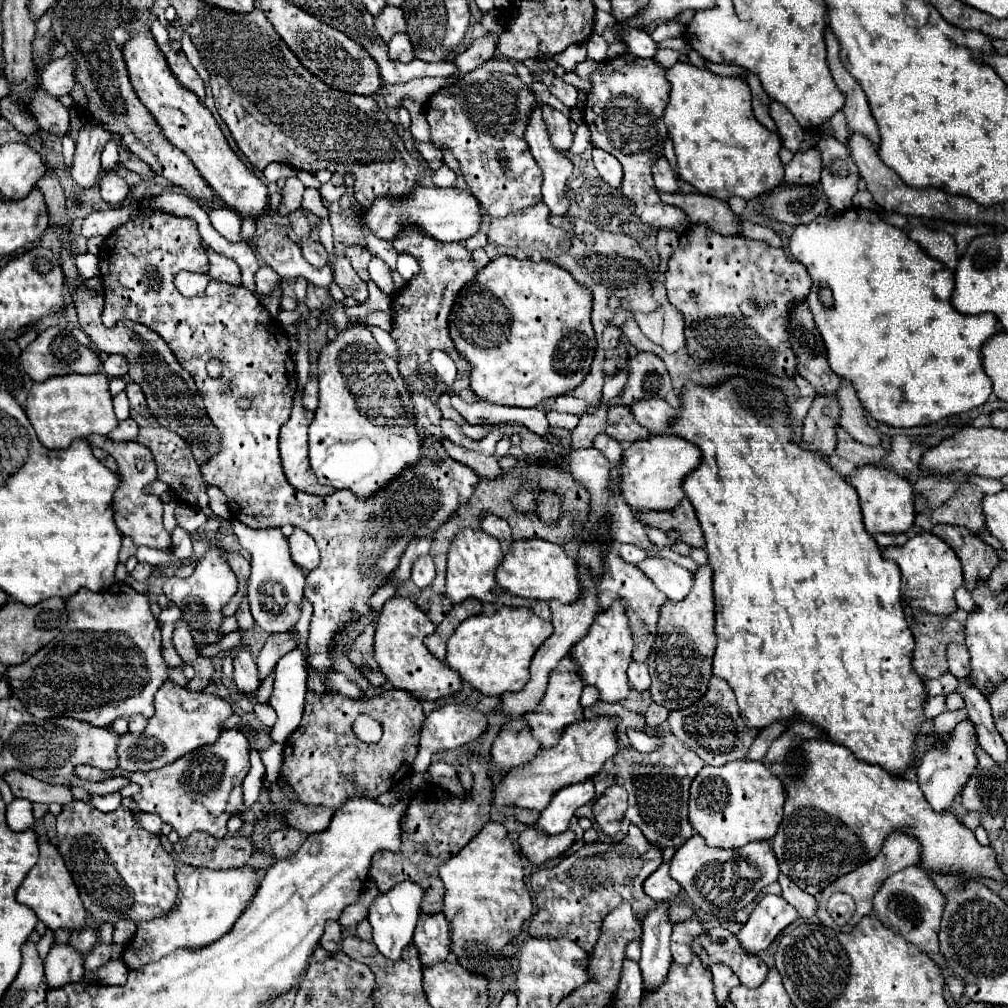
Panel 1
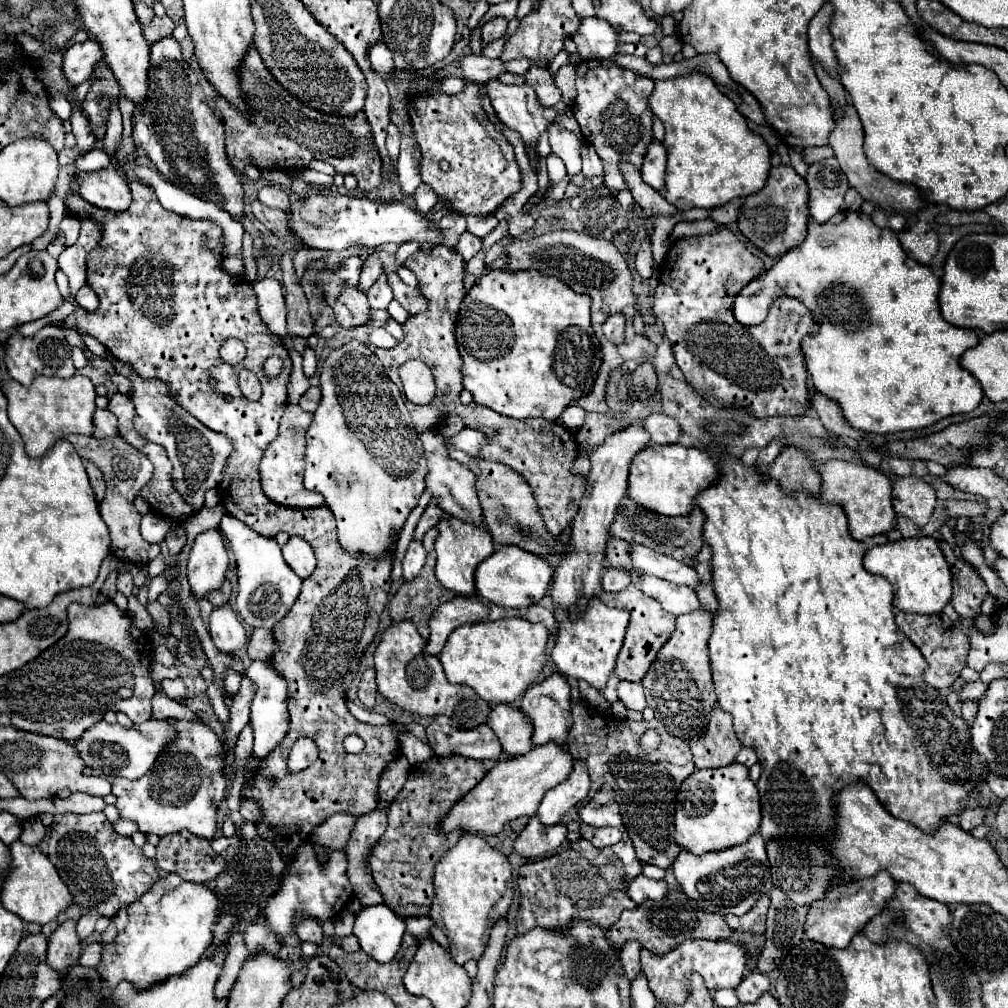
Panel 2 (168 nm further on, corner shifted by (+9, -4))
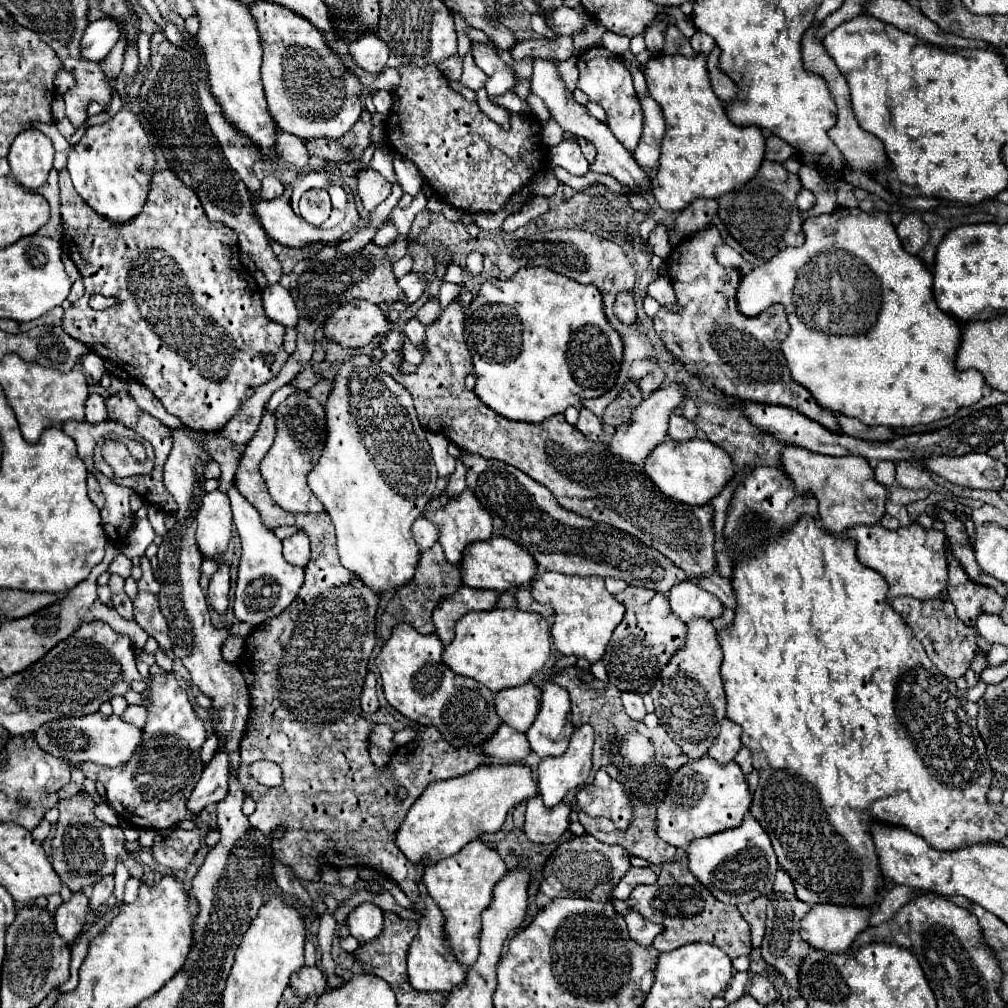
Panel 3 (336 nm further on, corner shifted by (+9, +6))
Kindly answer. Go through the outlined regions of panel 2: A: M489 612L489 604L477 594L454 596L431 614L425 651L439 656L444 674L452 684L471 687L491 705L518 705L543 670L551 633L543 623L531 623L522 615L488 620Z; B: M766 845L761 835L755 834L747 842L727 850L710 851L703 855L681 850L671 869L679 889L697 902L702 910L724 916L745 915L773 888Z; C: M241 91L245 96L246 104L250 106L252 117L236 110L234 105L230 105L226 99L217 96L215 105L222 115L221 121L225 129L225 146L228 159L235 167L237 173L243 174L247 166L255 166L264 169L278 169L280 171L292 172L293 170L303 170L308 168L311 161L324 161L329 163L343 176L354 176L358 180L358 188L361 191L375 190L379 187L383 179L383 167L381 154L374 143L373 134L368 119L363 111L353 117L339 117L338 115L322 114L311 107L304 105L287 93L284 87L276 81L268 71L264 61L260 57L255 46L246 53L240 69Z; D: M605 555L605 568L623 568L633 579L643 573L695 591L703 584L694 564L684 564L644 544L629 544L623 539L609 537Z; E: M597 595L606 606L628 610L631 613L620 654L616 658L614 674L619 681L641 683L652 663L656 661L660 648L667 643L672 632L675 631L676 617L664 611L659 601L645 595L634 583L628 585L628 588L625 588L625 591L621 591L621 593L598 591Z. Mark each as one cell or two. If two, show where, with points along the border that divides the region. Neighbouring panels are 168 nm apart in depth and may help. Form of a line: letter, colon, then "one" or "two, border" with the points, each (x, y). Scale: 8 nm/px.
A: two, border (487, 620), (465, 623), (458, 626), (447, 637), (439, 655)
B: one
C: one
D: two, border (629, 544), (628, 555), (632, 563), (642, 572)
E: one

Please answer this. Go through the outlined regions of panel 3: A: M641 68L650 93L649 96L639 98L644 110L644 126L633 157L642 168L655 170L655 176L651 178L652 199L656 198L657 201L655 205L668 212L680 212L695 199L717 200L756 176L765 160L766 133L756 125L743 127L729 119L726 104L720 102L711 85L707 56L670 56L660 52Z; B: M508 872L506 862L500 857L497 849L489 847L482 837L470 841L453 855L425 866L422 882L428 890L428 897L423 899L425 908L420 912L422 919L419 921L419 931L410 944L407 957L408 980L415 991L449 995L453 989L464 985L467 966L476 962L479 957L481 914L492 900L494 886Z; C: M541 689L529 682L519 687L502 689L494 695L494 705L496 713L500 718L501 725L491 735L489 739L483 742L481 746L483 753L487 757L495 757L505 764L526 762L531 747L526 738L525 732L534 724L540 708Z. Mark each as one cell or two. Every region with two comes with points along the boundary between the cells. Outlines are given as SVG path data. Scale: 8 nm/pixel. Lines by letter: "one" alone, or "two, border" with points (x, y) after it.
A: two, border (649, 95), (660, 107), (660, 112), (664, 119), (664, 133), (656, 170)
B: two, border (428, 895), (443, 915), (443, 926), (452, 953), (467, 965)
C: two, border (501, 723), (503, 722), (524, 733)

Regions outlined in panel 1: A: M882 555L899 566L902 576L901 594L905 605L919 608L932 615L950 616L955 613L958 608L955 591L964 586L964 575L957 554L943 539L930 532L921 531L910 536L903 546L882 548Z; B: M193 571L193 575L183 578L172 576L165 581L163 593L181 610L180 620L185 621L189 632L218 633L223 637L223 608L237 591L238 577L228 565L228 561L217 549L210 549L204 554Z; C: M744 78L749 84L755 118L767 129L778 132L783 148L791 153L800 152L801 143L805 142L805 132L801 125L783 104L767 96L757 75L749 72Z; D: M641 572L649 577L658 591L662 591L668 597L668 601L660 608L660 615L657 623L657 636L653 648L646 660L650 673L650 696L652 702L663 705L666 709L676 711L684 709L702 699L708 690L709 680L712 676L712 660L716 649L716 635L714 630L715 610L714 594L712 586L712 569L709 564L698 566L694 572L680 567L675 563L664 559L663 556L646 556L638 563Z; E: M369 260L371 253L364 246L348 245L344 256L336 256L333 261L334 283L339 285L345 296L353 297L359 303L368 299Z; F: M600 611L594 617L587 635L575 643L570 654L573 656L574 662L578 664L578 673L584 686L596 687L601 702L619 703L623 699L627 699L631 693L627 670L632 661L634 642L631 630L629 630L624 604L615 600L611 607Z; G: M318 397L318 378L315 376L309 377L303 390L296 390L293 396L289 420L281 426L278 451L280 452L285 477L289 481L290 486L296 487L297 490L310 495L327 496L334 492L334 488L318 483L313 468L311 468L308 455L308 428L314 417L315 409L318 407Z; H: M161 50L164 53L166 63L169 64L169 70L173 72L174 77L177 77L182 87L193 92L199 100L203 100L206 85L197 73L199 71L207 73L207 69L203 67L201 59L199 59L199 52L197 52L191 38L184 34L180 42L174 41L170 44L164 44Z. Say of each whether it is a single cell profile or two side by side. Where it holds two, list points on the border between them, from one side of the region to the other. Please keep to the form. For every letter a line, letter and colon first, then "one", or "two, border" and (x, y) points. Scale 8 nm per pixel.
A: one
B: one
C: two, border (771, 100), (768, 105), (768, 115), (772, 119), (776, 130)
D: two, border (692, 572), (691, 586), (685, 596), (675, 601), (668, 600)
E: two, border (344, 255), (355, 269), (355, 272), (365, 282)
F: one
G: two, border (301, 391), (303, 405), (313, 412)
H: two, border (180, 42), (186, 59), (197, 72)

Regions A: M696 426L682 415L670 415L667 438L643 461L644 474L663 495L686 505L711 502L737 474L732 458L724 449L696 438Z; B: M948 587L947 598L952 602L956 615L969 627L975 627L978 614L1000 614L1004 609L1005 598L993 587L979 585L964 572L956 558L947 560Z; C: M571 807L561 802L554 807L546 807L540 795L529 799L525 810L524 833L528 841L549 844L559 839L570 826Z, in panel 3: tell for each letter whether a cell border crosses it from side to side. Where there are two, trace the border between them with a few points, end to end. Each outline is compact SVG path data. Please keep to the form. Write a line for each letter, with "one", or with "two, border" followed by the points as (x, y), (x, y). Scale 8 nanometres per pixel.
A: two, border (667, 438), (675, 440), (695, 438)
B: one
C: one

